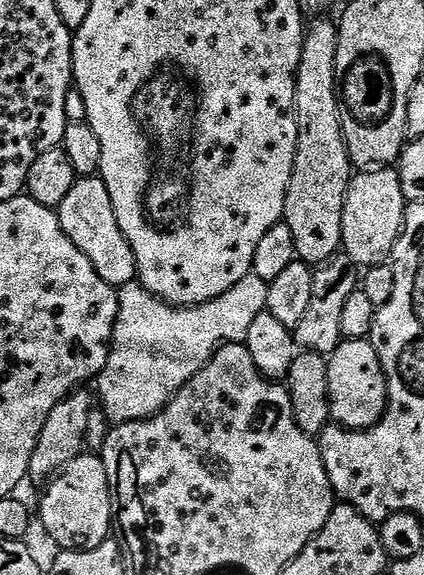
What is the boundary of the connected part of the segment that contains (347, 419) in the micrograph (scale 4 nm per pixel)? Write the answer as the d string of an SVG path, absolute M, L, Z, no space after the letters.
M371 340L341 341L328 362L328 398L332 421L342 429L372 429L388 406L388 380Z

